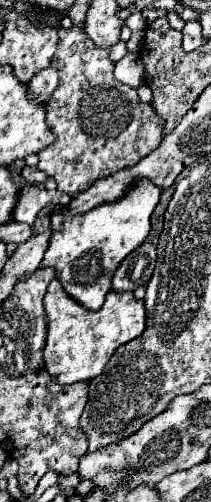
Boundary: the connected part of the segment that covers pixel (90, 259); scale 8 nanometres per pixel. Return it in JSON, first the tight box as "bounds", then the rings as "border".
{"bounds":[41,178,161,308],"border":[[[147,178],[133,182],[127,192],[115,200],[105,202],[81,216],[65,216],[59,228],[53,230],[45,260],[41,266],[53,266],[63,288],[85,308],[101,308],[105,294],[111,290],[111,278],[121,260],[145,242],[151,230],[151,212],[161,196],[161,188]]]}

